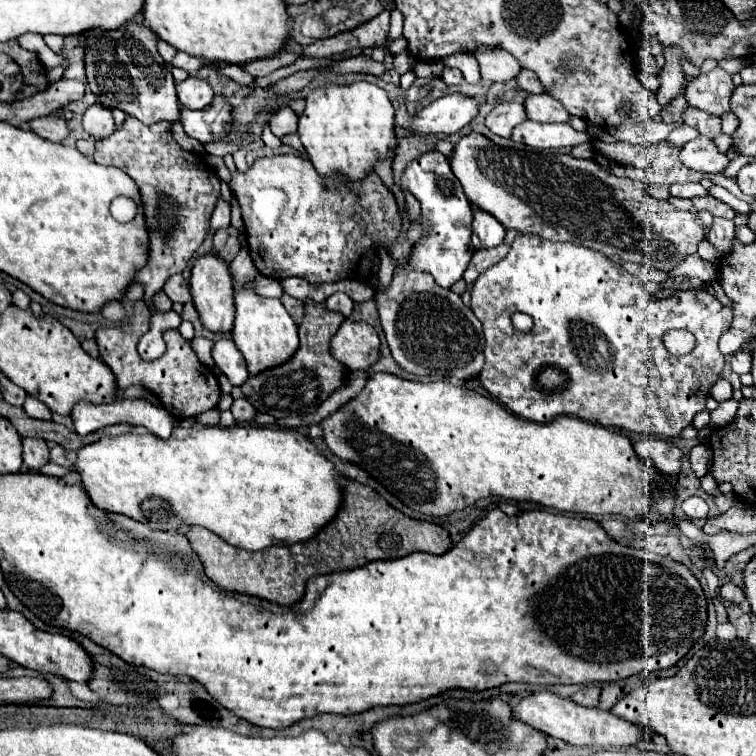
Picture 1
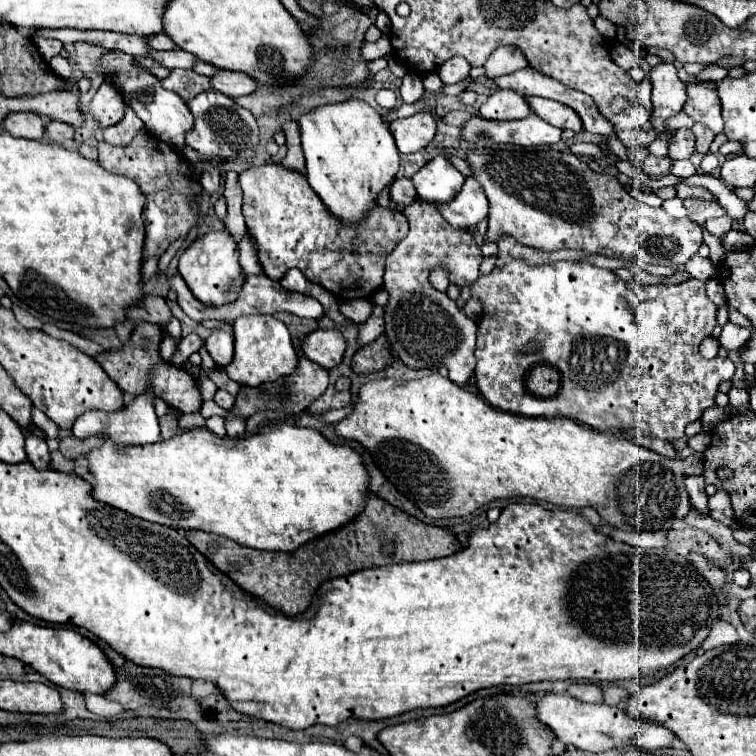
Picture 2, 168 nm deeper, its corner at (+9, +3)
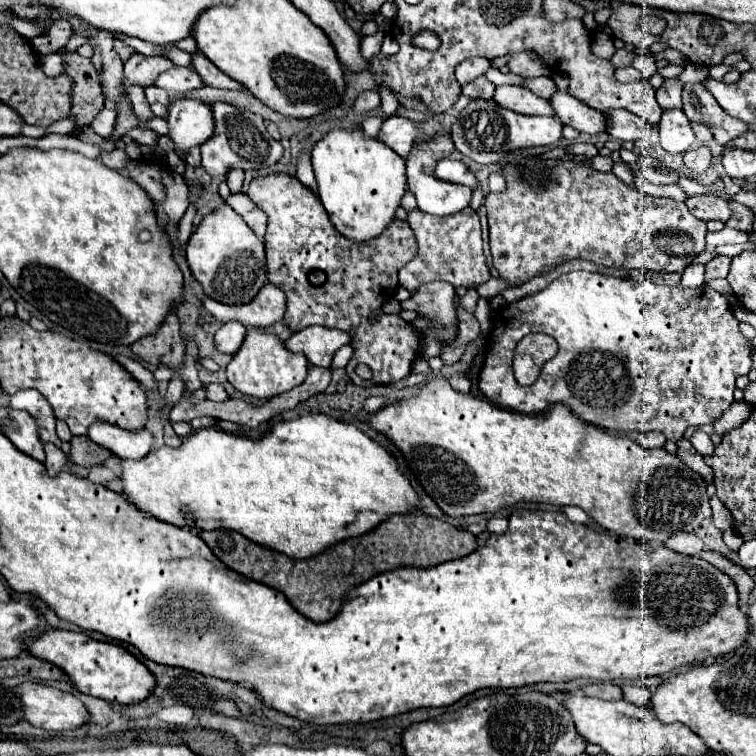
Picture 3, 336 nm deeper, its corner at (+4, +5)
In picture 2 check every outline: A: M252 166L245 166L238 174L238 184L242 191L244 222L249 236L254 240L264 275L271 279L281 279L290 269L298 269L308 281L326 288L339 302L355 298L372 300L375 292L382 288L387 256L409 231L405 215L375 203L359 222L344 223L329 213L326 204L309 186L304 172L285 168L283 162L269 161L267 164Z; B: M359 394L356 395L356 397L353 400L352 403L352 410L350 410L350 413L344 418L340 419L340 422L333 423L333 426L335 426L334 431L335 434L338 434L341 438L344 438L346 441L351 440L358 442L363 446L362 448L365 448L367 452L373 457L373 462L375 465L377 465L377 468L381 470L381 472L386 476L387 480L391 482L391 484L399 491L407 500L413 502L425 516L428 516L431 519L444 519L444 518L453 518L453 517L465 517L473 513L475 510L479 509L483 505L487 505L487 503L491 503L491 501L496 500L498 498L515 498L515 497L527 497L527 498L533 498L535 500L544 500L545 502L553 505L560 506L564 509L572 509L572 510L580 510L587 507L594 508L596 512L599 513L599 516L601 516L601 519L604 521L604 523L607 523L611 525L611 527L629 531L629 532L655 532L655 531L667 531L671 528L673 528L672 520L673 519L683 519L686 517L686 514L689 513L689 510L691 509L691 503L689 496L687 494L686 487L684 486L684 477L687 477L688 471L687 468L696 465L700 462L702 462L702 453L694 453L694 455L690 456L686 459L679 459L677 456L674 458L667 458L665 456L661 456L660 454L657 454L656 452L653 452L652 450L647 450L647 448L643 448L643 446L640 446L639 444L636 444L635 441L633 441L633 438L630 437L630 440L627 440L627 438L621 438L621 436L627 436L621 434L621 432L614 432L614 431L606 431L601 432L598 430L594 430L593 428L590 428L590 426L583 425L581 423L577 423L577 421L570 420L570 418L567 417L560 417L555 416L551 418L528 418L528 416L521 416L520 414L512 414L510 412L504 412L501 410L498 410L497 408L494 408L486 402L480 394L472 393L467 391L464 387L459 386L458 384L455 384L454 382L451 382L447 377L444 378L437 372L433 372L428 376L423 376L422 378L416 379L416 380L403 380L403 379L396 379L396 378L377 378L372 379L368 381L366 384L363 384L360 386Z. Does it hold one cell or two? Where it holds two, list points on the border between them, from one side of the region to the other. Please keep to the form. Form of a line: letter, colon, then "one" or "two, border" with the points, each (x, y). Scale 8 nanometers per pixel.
A: one
B: one

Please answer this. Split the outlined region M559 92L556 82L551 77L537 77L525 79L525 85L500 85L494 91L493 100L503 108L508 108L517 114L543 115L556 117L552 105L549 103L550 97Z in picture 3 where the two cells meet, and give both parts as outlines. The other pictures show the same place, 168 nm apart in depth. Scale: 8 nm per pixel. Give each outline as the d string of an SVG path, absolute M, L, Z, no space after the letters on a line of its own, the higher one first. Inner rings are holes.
M537 77L525 79L525 87L529 88L540 98L550 99L553 94L559 92L556 82L551 77Z
M500 85L494 91L493 100L517 114L556 117L549 99L540 98L525 85Z

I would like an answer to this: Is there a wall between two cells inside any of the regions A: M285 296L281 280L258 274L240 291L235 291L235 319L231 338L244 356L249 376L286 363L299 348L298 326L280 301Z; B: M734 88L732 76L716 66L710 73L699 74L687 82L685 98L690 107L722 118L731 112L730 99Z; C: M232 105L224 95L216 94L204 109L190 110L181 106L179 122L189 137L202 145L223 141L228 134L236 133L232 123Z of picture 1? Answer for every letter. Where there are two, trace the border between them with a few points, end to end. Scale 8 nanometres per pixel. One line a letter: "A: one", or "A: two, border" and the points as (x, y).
A: two, border (254, 280), (254, 290), (257, 293), (261, 296), (279, 299)
B: one
C: one

